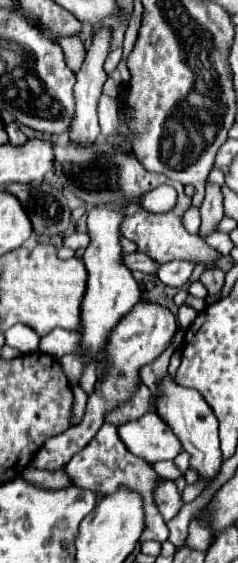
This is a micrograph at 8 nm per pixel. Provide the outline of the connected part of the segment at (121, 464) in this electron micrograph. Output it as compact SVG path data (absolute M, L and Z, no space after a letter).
M104 423L100 427L100 431L96 433L96 437L92 439L92 443L88 443L88 447L84 447L84 451L78 451L70 463L66 465L66 473L72 477L72 483L78 485L78 487L86 487L94 493L102 493L102 495L108 495L108 493L114 493L116 487L124 485L124 487L130 487L130 489L136 489L138 493L142 493L144 497L144 511L146 511L146 529L140 537L140 541L148 541L148 539L154 539L154 541L166 541L170 531L160 515L160 511L156 509L156 503L154 503L154 491L156 487L166 481L164 477L158 477L152 467L148 463L144 463L144 459L136 459L136 455L132 455L124 443L120 443L120 435L116 431L116 425L110 425L110 423Z

